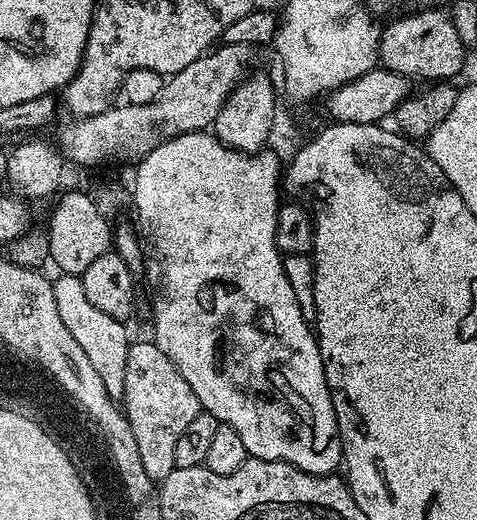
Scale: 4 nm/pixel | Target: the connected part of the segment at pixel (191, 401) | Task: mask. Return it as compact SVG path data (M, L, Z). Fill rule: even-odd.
M131 341L126 348L124 392L120 402L133 434L132 443L139 448L137 461L142 464L143 472L155 480L167 478L174 471L176 440L180 440L184 428L200 413L196 392L188 388L188 380L180 376L176 364L160 352L154 341Z

